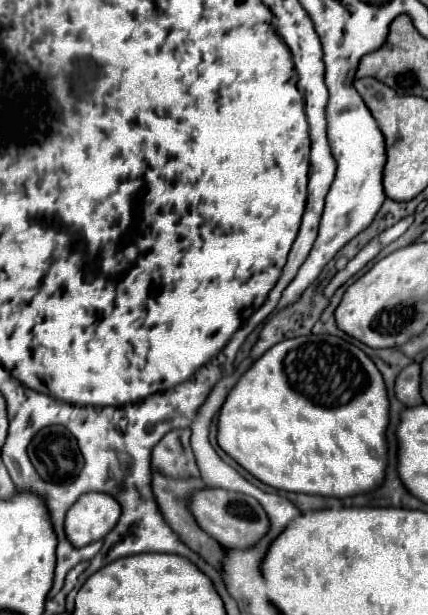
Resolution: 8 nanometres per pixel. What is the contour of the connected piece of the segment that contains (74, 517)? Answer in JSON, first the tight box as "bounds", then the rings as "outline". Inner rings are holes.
{"bounds":[66,492,122,548],"outline":[[[104,492],[82,494],[66,518],[68,540],[82,548],[96,540],[102,540],[120,520],[122,508],[116,498]]]}

